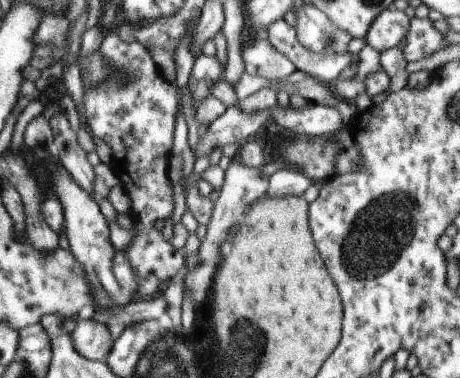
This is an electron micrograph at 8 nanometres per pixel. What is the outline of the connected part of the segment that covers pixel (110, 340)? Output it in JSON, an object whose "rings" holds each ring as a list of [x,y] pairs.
{"rings":[[[77,320],[72,334],[77,352],[93,362],[107,362],[116,345],[111,328],[99,321]]]}

